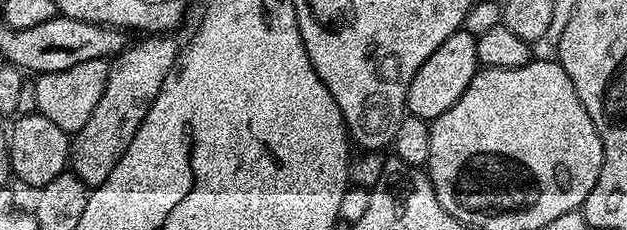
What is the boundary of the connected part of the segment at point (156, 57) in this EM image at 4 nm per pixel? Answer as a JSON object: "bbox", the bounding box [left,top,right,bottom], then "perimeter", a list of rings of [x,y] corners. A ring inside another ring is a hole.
{"bbox":[70,35,181,187],"perimeter":[[[144,35],[125,45],[121,53],[111,58],[106,79],[106,91],[102,91],[102,99],[98,99],[98,107],[94,107],[94,115],[86,119],[86,127],[76,132],[70,141],[70,169],[85,185],[95,187],[104,182],[106,175],[114,171],[114,163],[126,155],[126,147],[130,147],[130,139],[142,127],[142,119],[146,119],[146,111],[158,99],[162,91],[162,83],[166,83],[166,75],[174,67],[176,58],[180,56],[181,46],[176,45],[175,36],[172,35]]]}

